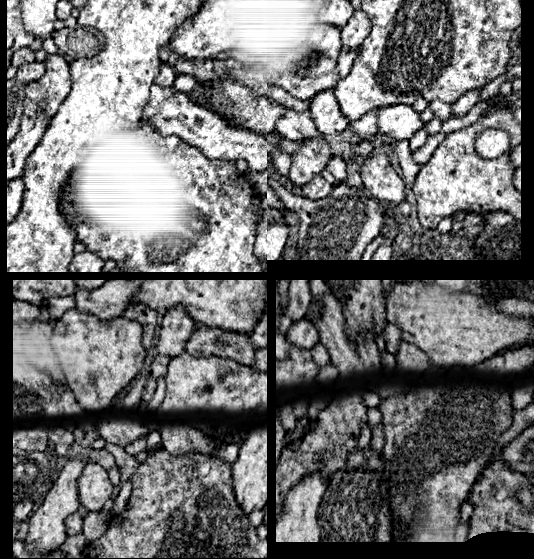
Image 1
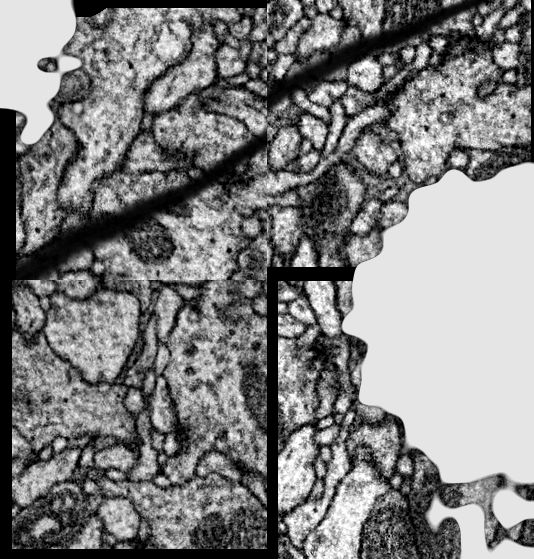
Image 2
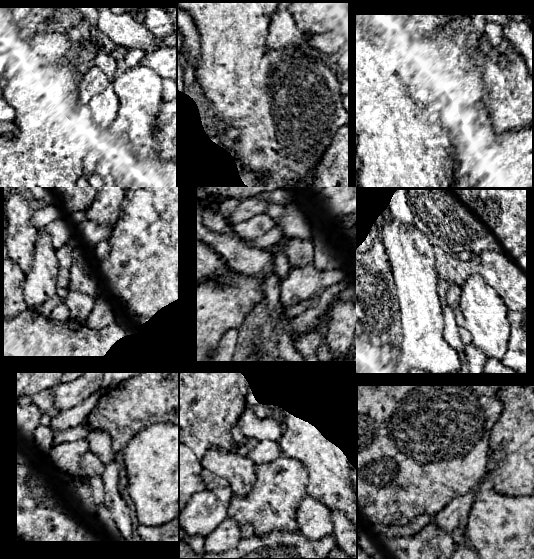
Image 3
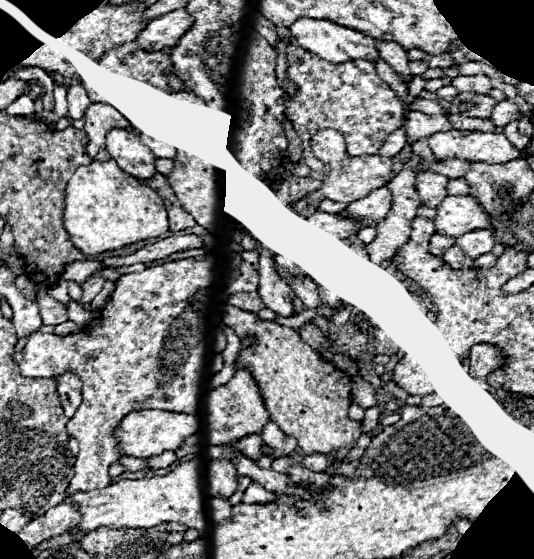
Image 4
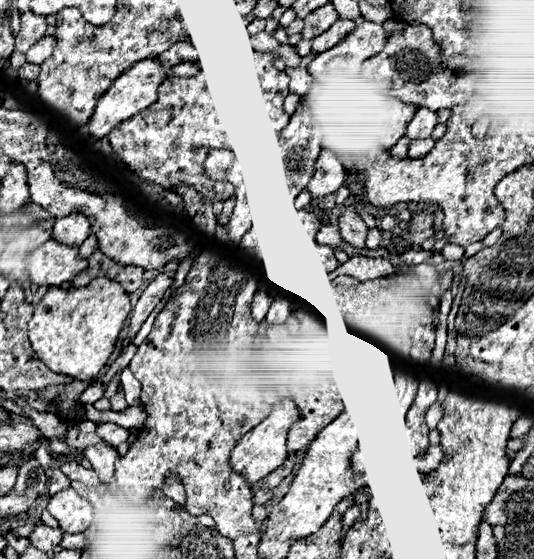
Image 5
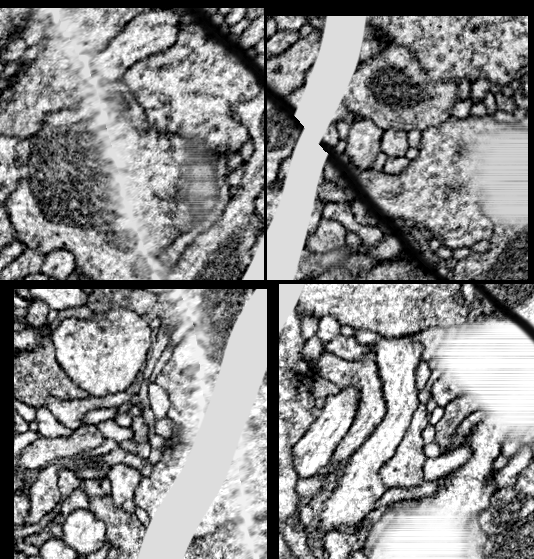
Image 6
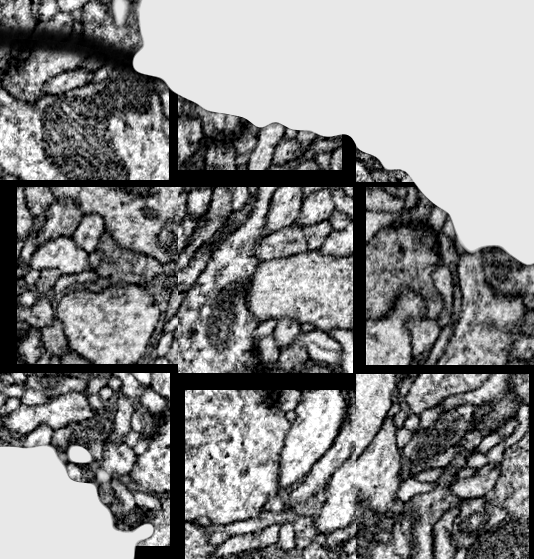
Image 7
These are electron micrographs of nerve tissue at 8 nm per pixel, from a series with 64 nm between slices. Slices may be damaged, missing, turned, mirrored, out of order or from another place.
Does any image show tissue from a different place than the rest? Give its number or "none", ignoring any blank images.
none

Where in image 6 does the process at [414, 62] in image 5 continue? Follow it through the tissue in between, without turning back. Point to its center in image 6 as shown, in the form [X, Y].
[392, 87]

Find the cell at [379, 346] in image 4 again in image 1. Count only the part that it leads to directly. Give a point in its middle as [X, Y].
[379, 178]

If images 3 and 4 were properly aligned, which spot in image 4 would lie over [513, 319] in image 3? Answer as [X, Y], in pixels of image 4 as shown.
[144, 404]

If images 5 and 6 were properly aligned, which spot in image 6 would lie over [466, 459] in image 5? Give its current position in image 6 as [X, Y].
[459, 471]

